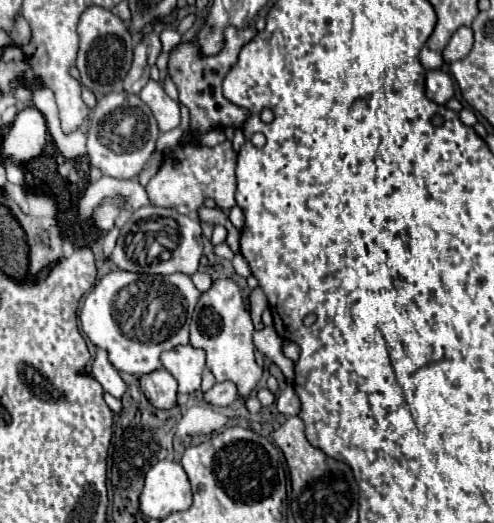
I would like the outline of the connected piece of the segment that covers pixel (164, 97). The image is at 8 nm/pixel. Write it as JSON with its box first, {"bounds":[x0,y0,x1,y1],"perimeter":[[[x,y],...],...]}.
{"bounds":[140,80,180,132],"perimeter":[[[148,80],[148,84],[140,92],[140,98],[150,106],[160,132],[180,126],[180,104],[172,100],[158,82]]]}

